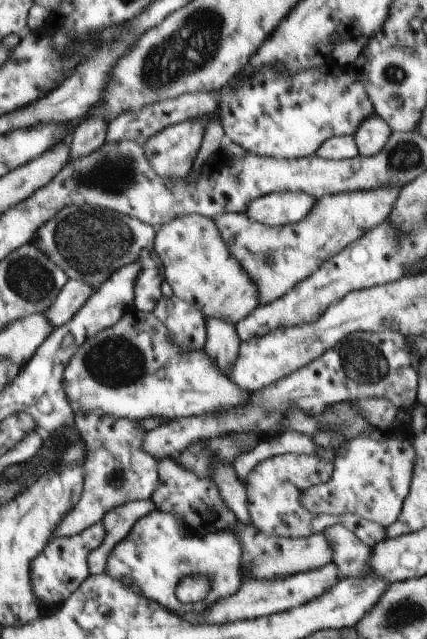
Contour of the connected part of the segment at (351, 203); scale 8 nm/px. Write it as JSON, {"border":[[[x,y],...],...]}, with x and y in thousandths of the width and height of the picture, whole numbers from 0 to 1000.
{"border":[[[899,291],[881,297],[808,300],[740,310],[724,333],[705,346],[632,357],[614,349],[593,346],[574,333],[555,332],[532,332],[511,336],[499,346],[541,402],[550,405],[560,418],[595,441],[604,477],[618,479],[672,459],[691,444],[714,437],[778,399],[794,396],[810,383],[845,371],[857,362],[883,355],[892,347],[902,347],[937,293],[913,291],[906,294]]]}

